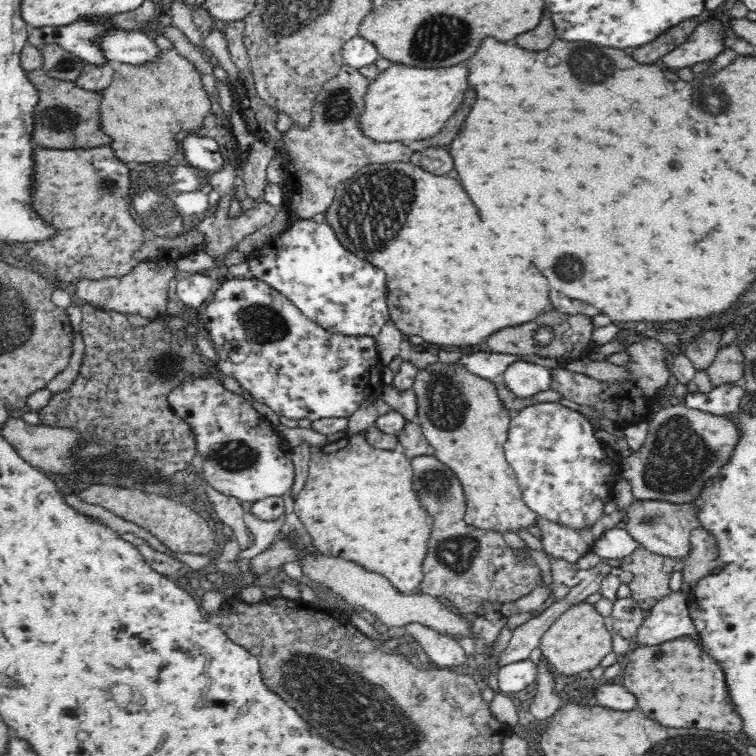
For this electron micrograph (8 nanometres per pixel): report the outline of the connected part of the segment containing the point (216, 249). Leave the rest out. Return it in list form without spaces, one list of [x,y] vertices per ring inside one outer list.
[[[230,196],[222,197],[214,213],[208,214],[207,218],[204,217],[202,222],[196,224],[196,230],[204,234],[203,251],[211,257],[228,253],[234,244],[237,245],[249,234],[272,222],[278,212],[277,207],[263,201],[245,213],[230,218],[229,200]]]

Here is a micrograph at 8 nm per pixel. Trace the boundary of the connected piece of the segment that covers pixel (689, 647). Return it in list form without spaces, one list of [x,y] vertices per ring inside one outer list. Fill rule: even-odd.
[[[681,636],[654,646],[634,646],[626,654],[624,664],[619,682],[628,692],[636,695],[638,706],[646,716],[650,716],[650,720],[656,720],[666,728],[706,728],[714,732],[736,732],[734,735],[742,735],[743,720],[734,712],[735,705],[728,698],[722,669],[691,636]]]

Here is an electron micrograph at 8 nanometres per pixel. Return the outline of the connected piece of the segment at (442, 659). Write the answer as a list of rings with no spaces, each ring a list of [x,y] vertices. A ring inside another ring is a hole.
[[[420,623],[406,624],[402,632],[412,636],[428,658],[436,662],[439,668],[457,667],[466,663],[467,655],[462,646],[446,635],[441,635]]]

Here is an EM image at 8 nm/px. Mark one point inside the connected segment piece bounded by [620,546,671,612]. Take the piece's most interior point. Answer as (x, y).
(650, 583)

